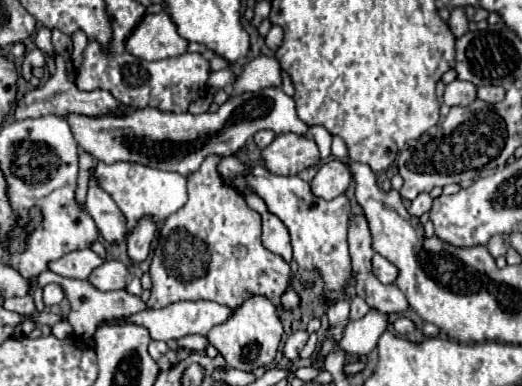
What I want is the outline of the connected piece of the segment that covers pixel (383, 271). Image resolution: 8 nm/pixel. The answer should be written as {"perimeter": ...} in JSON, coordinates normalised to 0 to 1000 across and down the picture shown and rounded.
{"perimeter":[[[718,655],[718,666],[715,666],[715,707],[722,712],[722,723],[726,723],[730,733],[749,738],[749,733],[761,728],[764,697],[761,697],[749,676],[741,676],[738,666],[730,666],[726,655]]]}

